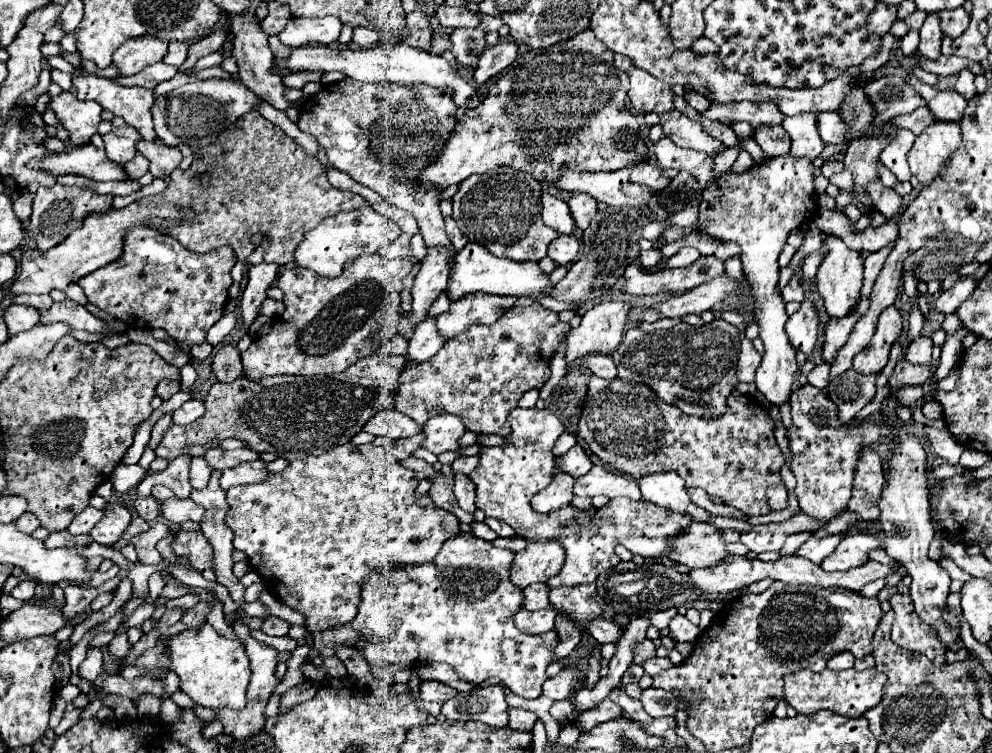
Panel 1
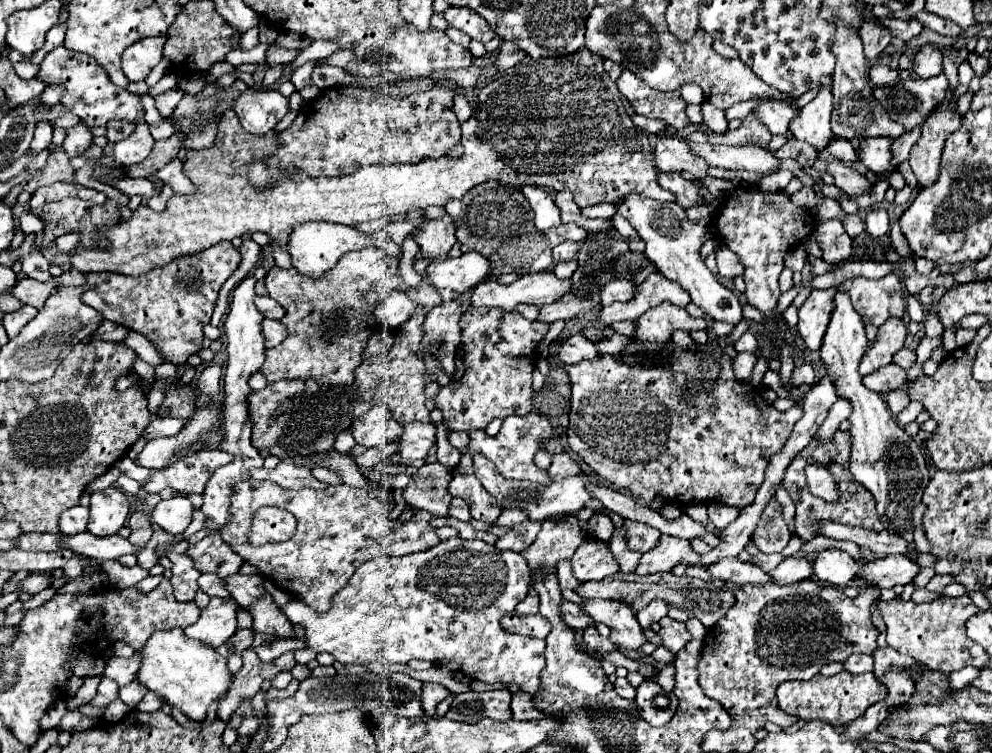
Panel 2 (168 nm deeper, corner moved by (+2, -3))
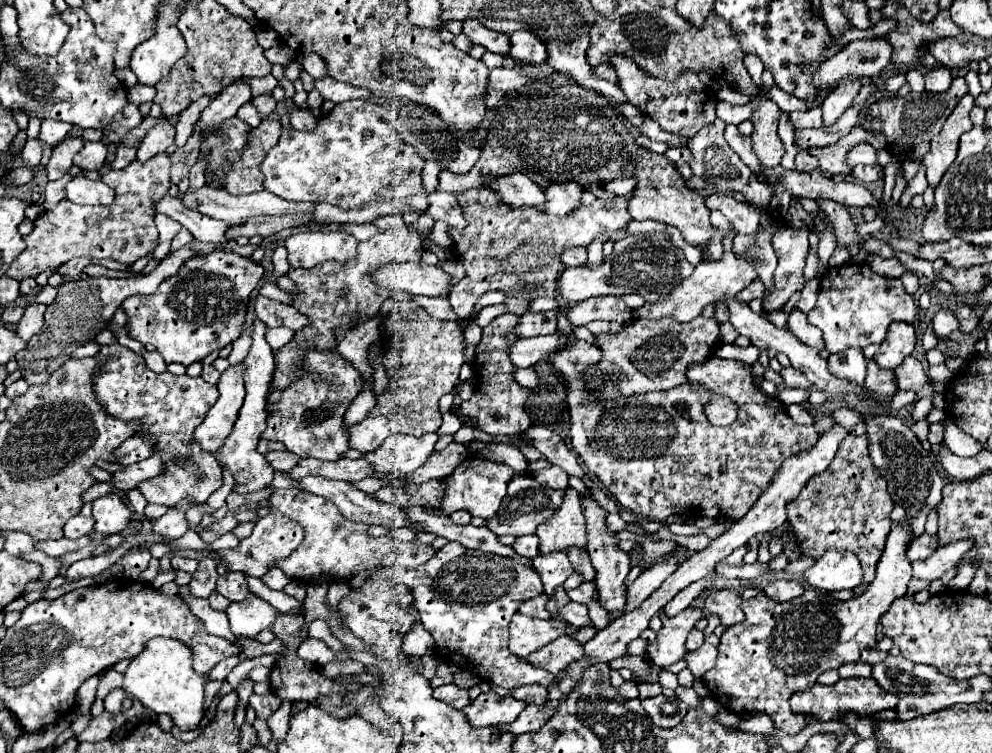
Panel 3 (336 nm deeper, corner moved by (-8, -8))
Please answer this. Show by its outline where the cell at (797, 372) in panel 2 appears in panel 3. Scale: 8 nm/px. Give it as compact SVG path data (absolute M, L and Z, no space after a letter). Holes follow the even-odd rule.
M786 367L786 369L782 369L782 379L784 379L784 383L788 385L788 387L802 387L802 389L810 389L812 385L808 383L808 379L806 379L806 375L802 373L802 371L796 371L794 367Z

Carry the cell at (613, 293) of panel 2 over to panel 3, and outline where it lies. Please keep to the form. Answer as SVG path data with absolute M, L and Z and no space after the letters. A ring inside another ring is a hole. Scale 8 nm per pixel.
M606 295L596 299L586 299L582 303L568 307L568 321L572 325L586 325L594 319L628 323L632 319L632 309L618 295Z

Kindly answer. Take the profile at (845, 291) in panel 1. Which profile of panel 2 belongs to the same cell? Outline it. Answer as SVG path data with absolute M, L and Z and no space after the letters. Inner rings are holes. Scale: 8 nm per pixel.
M838 292L836 308L832 312L818 354L826 368L826 374L836 386L836 394L852 404L852 414L848 418L850 434L852 434L850 472L854 480L858 480L862 486L866 486L872 492L876 500L878 518L884 524L884 528L906 538L906 542L910 542L912 548L914 546L912 532L918 526L922 526L922 516L926 510L926 506L922 504L922 494L930 480L928 466L918 444L898 426L892 412L888 412L886 402L876 392L866 390L866 386L862 386L862 374L858 372L858 364L866 348L868 348L868 340L864 334L862 318L852 308L848 294Z

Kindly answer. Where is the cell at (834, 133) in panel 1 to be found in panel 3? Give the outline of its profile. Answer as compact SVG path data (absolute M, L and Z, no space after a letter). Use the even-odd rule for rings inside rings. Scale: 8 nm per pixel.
M856 165L852 169L852 175L860 181L866 181L866 183L872 183L876 179L882 179L882 167L874 165L874 167L864 167L864 165Z

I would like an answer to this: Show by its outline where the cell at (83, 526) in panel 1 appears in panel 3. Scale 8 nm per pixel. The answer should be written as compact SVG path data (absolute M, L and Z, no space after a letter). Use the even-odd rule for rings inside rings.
M76 515L64 525L64 537L68 539L78 539L82 535L90 535L92 531L94 531L94 519L84 515Z

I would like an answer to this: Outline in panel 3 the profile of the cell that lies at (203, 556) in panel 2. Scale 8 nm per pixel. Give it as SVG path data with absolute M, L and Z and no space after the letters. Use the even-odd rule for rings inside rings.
M272 511L264 519L256 521L254 533L248 539L240 541L236 549L220 551L218 565L222 565L226 571L240 571L244 575L260 579L270 567L274 567L276 559L284 559L292 551L296 551L302 539L304 539L304 529L298 523L292 523L292 519L288 519L288 515L280 515L280 511Z

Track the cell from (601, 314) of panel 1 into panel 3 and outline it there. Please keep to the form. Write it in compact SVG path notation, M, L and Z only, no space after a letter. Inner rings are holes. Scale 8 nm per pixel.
M732 251L722 255L720 261L700 261L694 267L694 273L680 281L680 285L672 287L672 291L668 295L664 295L664 299L656 301L656 303L644 303L644 307L634 311L634 319L666 319L672 317L674 321L692 321L694 317L702 315L704 307L712 301L716 301L718 297L732 297L736 295L740 289L744 289L746 285L750 285L750 281L756 279L756 271L750 265L748 259L734 255Z

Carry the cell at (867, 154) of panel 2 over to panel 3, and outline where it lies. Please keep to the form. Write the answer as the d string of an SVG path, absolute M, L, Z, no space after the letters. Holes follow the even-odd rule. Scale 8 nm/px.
M860 143L860 145L856 145L856 147L848 153L846 163L848 163L850 167L854 167L854 165L858 165L858 163L862 163L862 165L874 165L874 163L878 163L876 149L874 149L870 143Z

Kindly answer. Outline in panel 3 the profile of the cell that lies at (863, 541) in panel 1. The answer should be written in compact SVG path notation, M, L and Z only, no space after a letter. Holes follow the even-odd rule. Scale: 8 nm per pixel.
M824 553L806 573L804 579L810 587L822 591L854 589L862 583L860 561L852 553Z

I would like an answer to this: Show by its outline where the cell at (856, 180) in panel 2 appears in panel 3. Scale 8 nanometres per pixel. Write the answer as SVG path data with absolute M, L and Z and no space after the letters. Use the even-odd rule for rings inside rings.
M858 125L844 139L840 139L838 143L816 151L816 157L820 161L820 169L828 175L850 175L852 169L844 163L844 159L848 157L848 151L852 147L856 147L856 143L870 143L877 149L887 148L888 146L884 135L866 131Z

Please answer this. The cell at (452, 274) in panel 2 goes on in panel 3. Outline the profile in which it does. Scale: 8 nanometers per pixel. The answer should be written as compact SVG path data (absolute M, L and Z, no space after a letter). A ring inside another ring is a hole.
M390 263L374 275L380 287L390 291L406 291L410 295L426 297L448 297L452 289L452 275L438 265L420 263Z

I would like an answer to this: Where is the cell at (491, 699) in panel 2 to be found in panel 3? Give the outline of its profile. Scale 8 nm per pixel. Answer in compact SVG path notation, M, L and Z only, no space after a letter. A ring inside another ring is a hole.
M482 693L462 711L468 717L468 723L478 729L478 727L488 727L488 725L512 723L522 713L524 707L526 703L520 699L500 697L496 693Z

